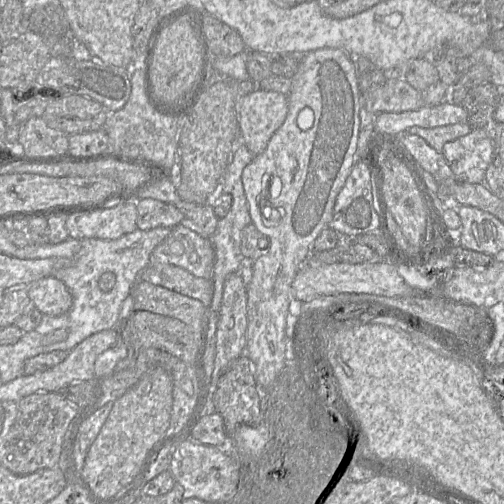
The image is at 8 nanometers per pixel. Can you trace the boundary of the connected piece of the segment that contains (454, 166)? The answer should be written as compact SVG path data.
M484 129L450 141L441 151L454 175L467 183L483 183L494 153L494 142Z

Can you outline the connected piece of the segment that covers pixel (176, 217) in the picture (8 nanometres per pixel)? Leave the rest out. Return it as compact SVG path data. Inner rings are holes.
M152 198L137 200L137 228L140 230L173 228L183 219L184 215L174 204Z

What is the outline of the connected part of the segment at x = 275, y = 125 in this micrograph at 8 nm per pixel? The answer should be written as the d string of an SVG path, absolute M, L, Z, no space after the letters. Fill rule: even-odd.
M256 88L237 98L235 109L243 143L256 156L266 149L273 134L284 123L288 114L288 96Z

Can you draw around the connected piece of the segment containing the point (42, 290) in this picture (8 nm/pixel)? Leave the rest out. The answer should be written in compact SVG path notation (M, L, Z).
M45 277L31 283L28 294L32 304L43 315L59 316L72 306L72 296L66 285L55 277Z

